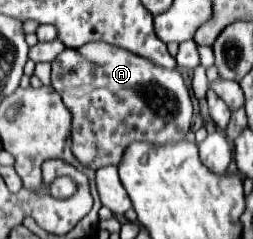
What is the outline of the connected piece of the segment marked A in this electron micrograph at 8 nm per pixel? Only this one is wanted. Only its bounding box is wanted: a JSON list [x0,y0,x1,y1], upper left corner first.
[51,41,193,171]

